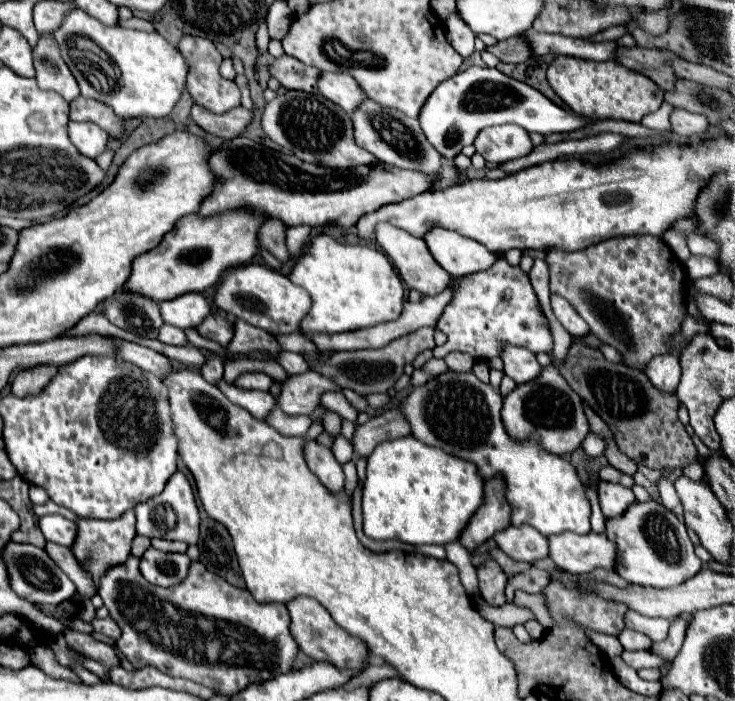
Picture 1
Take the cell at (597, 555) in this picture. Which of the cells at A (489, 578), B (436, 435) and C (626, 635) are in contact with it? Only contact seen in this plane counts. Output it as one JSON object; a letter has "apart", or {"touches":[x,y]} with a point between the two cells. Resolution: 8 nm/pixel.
{"A":"apart","B":{"touches":[569,532]},"C":"apart"}

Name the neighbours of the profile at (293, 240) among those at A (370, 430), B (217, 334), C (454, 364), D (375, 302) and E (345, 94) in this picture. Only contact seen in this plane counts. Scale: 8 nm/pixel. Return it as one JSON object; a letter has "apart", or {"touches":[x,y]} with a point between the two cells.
{"A":"apart","B":"apart","C":"apart","D":{"touches":[304,250]},"E":"apart"}

